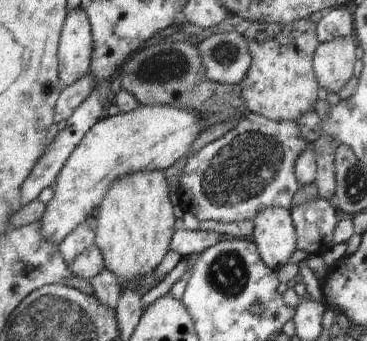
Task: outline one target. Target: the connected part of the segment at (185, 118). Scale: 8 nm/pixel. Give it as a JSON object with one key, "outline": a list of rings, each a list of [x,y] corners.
{"outline":[[[139,106],[132,112],[116,116],[102,116],[100,120],[84,133],[71,155],[60,169],[54,183],[53,198],[46,204],[46,210],[40,221],[40,233],[44,240],[58,246],[75,228],[86,224],[86,219],[96,213],[109,188],[123,176],[142,170],[164,171],[171,167],[182,155],[190,150],[196,137],[203,133],[204,118],[191,110],[171,106]]]}

